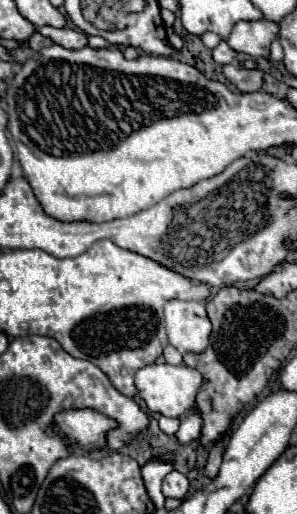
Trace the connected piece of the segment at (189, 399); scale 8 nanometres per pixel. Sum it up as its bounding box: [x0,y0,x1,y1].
[134,364,202,416]

